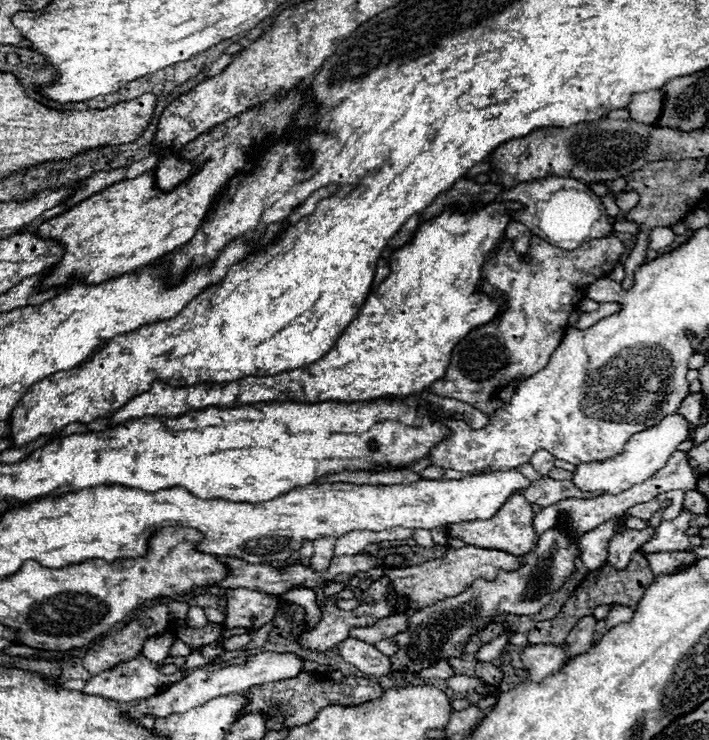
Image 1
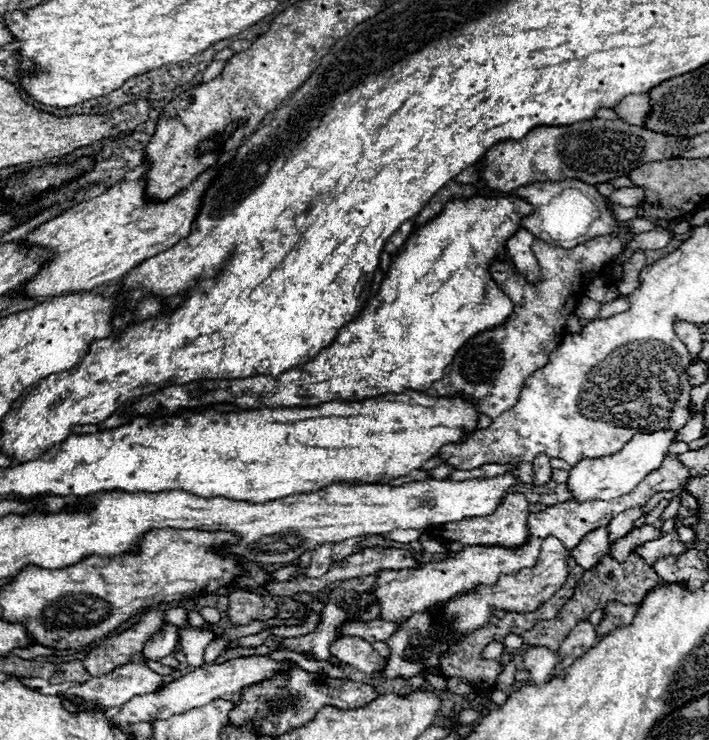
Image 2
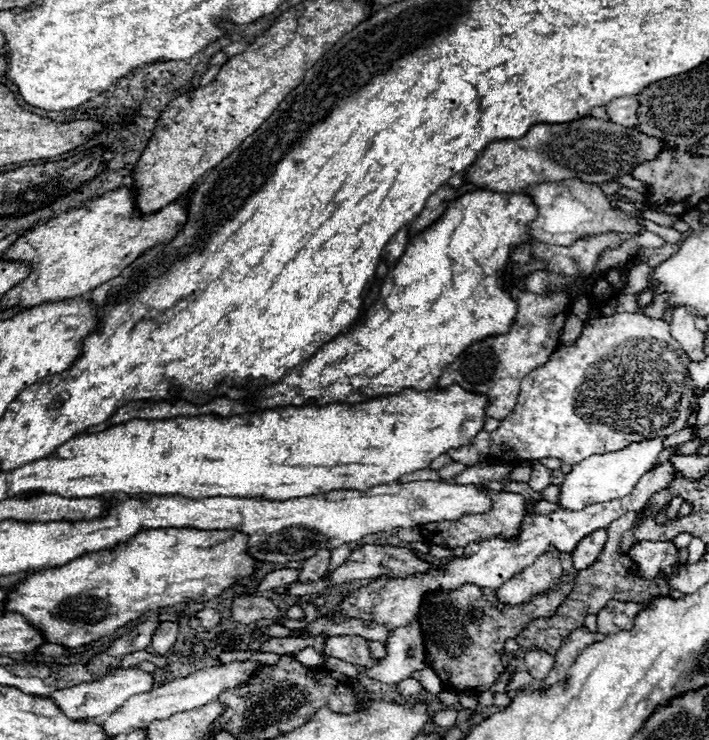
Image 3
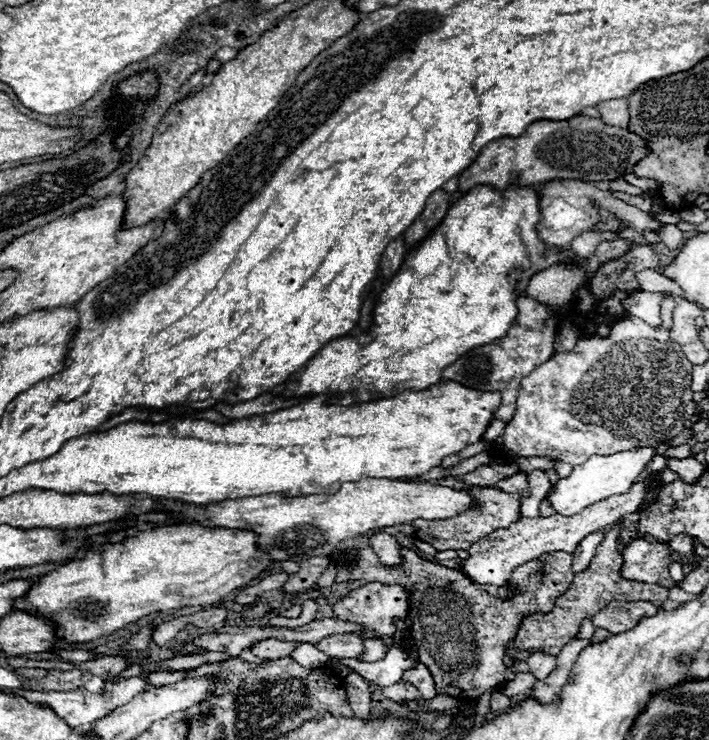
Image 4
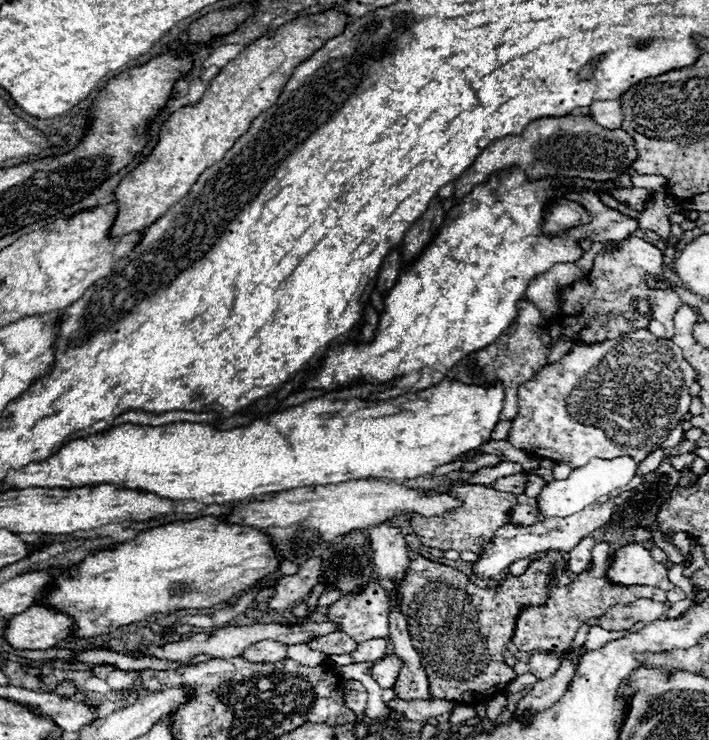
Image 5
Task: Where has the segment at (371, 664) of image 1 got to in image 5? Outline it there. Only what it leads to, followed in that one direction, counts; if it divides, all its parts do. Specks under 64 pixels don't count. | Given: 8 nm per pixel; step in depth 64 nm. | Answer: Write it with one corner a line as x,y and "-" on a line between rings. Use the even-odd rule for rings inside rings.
344,632
326,634
324,638
316,638
316,642
308,642
308,646
312,650
324,652
326,656
332,656
332,654
352,654
358,648
358,644

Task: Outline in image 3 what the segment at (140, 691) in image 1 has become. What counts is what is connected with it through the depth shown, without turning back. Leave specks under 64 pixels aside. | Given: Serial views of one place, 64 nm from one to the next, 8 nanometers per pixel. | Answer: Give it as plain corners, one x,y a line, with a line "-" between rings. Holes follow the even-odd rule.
116,668
112,674
106,674
102,678
96,678
92,682
84,682
72,688
56,690
50,694
50,698
60,706
60,710
70,718
70,720
94,720
112,714
118,710
130,696
136,696
140,692
150,692
154,686
154,678
150,672
138,670
138,668

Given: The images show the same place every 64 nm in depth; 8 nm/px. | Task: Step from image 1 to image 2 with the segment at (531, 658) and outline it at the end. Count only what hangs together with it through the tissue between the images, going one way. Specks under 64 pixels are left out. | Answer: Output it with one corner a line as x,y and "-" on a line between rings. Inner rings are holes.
536,646
524,652
524,666
530,672
530,678
534,684
542,684
548,678
552,678
558,662
560,662
558,654
544,646

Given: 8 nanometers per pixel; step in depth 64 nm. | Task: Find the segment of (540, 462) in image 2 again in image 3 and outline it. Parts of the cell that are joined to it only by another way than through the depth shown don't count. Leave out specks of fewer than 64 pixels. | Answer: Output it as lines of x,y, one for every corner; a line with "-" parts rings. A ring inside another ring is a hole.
534,464
532,466
532,474
530,474
530,488
532,490
542,490
550,484
550,470
544,464

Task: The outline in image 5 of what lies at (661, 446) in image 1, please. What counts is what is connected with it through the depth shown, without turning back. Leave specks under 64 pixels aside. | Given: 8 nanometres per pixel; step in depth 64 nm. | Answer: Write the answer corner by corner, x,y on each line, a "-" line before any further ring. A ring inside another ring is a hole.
618,456
612,460
604,460
604,458
592,458
586,466
572,470
572,474
566,480
554,480
550,482
538,498
538,510
540,514
544,514
546,518
550,516
572,516
578,514
580,510
584,510
586,506
598,502
600,496
610,494
616,488
626,486
634,476
636,476
638,464
634,462
634,458
630,456

